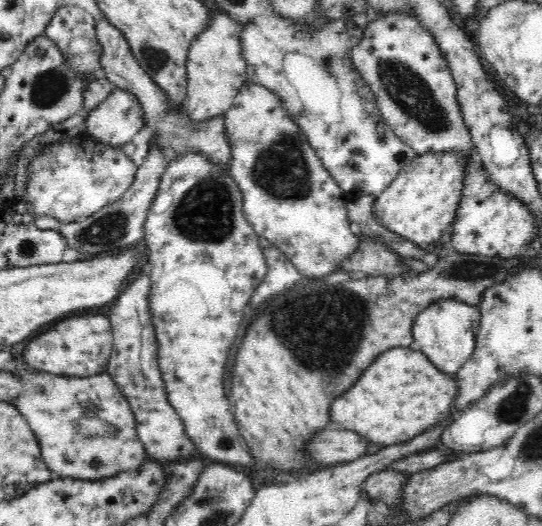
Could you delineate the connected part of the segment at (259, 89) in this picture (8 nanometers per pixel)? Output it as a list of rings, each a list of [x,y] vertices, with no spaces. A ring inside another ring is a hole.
[[[247,79],[223,118],[232,145],[232,157],[226,167],[242,192],[245,218],[254,231],[266,245],[282,251],[303,277],[316,280],[339,270],[360,245],[359,232],[347,216],[349,199],[324,168],[298,124],[286,113],[278,95]]]

